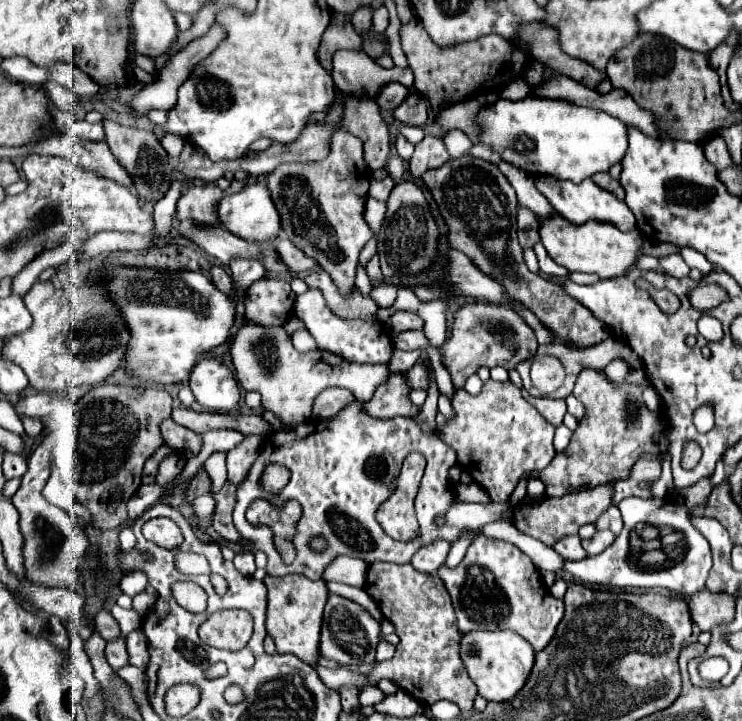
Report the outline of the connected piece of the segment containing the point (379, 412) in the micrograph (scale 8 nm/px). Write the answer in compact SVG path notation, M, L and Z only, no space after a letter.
M395 372L395 374L391 374L389 382L383 384L383 386L379 386L379 388L375 390L373 398L363 404L363 412L367 412L369 416L373 416L373 418L377 418L377 420L389 420L389 418L395 418L395 416L413 416L413 414L419 412L419 406L411 404L409 398L407 398L407 394L409 394L407 382L403 380L403 376L401 376L399 372Z

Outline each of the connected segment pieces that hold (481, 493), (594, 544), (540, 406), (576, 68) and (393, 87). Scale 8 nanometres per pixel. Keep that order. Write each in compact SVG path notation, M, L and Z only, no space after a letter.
M475 481L467 485L459 482L456 485L455 492L460 493L461 501L467 501L468 503L488 503L490 501L485 489Z
M597 532L591 540L583 540L583 548L587 550L587 554L595 556L599 552L603 552L607 546L611 546L615 540L615 534L613 532Z
M523 392L523 398L527 402L531 402L545 418L547 422L551 422L553 426L561 426L563 424L563 416L567 412L565 400L551 400L551 398L535 398L529 392Z
M543 22L523 24L523 28L519 28L519 32L517 32L517 40L523 40L531 50L531 56L535 60L539 60L541 64L549 66L555 74L569 76L589 88L597 88L597 84L607 78L605 70L597 70L595 66L591 66L583 60L567 56L559 48L557 30Z
M391 82L391 84L381 88L381 92L377 96L377 104L379 104L381 110L391 110L393 112L407 96L409 96L409 88L405 88L403 84Z

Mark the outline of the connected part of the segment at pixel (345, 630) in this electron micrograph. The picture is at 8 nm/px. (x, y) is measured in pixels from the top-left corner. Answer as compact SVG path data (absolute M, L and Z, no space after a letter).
M329 596L323 624L321 624L321 638L319 638L319 652L337 664L349 664L349 666L363 666L375 662L375 648L379 642L381 626L375 624L375 620L369 616L369 612L341 596Z

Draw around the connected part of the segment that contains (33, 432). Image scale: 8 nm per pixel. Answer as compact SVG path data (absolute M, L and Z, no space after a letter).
M25 416L21 418L23 424L25 424L25 430L27 430L27 436L39 436L43 432L43 422L39 418L31 418L31 416Z

